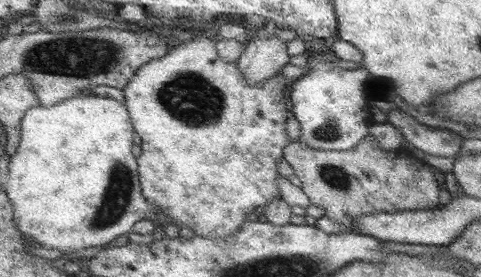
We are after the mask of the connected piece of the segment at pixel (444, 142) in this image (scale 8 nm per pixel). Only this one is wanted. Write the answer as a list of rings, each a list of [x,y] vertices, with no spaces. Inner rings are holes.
[[[399,109],[387,110],[385,117],[409,144],[424,154],[437,155],[437,157],[454,157],[459,154],[463,141],[459,134],[454,134],[445,128],[420,124]]]

